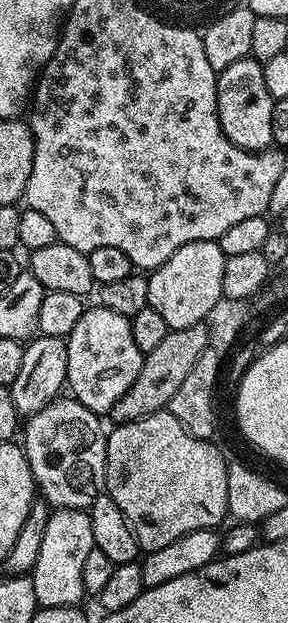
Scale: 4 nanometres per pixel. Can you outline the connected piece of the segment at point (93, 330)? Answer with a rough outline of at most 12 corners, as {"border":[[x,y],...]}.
{"border":[[99,305],[67,337],[71,398],[104,417],[145,352],[132,320]]}

